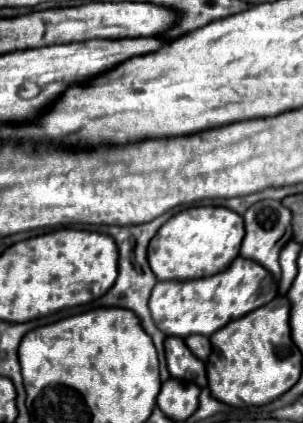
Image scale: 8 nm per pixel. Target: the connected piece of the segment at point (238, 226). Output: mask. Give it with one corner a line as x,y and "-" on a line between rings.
192,206
172,216
152,238
148,262
158,280
194,280
226,270
238,256
244,238
244,220
222,206

